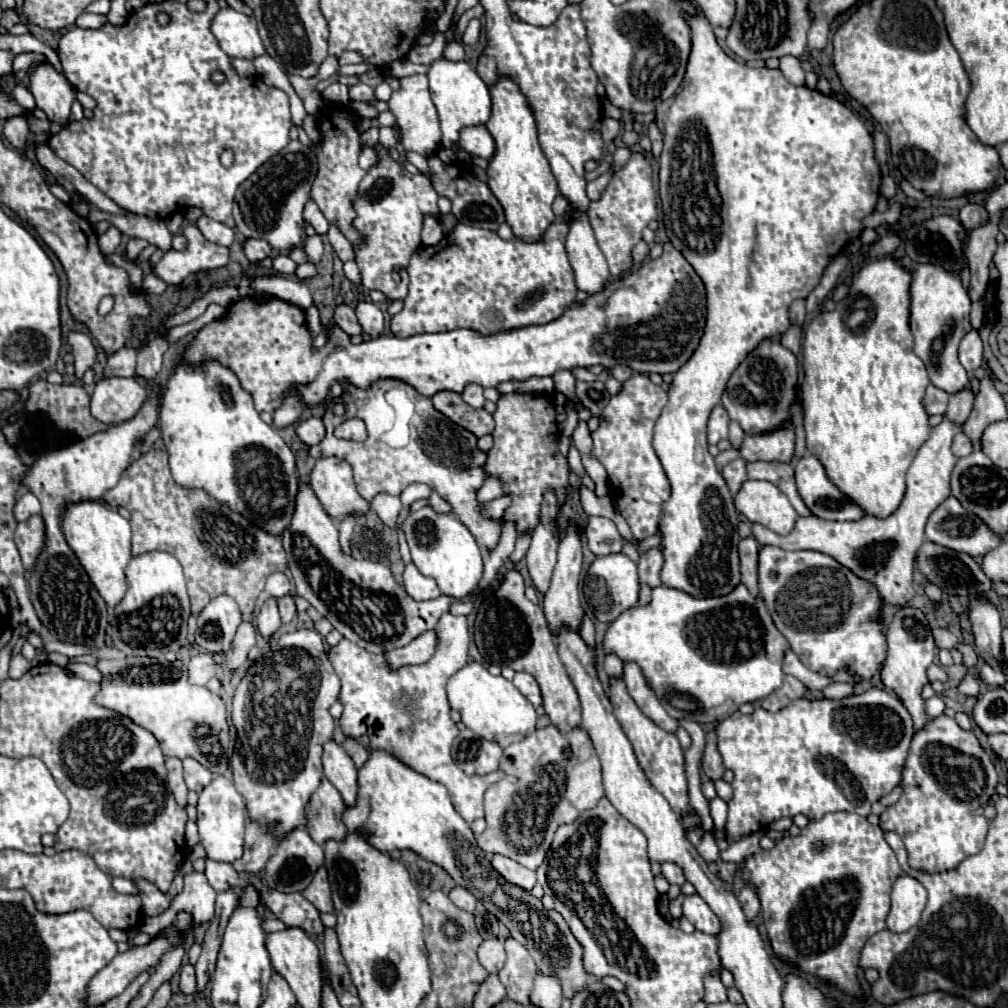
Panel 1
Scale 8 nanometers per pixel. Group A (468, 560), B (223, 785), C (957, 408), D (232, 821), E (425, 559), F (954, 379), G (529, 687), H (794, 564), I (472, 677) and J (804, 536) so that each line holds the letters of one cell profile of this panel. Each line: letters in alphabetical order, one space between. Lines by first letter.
A E
B D
C
F
G
H
I
J

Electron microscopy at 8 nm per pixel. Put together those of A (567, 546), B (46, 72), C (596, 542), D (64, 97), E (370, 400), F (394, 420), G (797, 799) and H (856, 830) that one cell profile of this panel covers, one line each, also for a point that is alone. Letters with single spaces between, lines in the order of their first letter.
A
B D
C
E F
G
H

